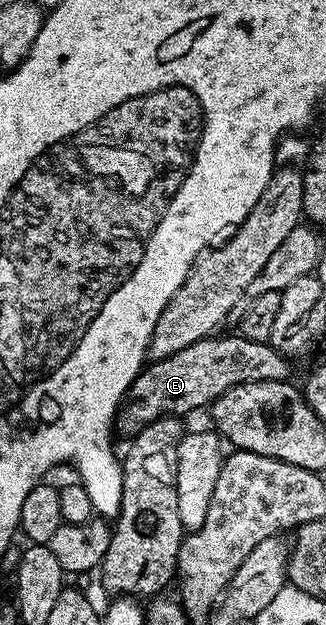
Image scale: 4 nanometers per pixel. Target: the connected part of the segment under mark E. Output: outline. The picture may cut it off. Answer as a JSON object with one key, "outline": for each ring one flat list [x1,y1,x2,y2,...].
{"outline":[[221,334,219,337,209,337,202,341,194,341,186,349,174,353,165,359,149,362,137,375,132,376,130,389,124,392,122,406,118,411,118,428,127,437,134,437,142,429,149,427,154,421,165,417,185,417,199,407,207,408,222,393,243,383,257,383,258,381,285,381,292,371,289,356,283,355,272,346,271,342,259,343,250,341,245,335]]}

